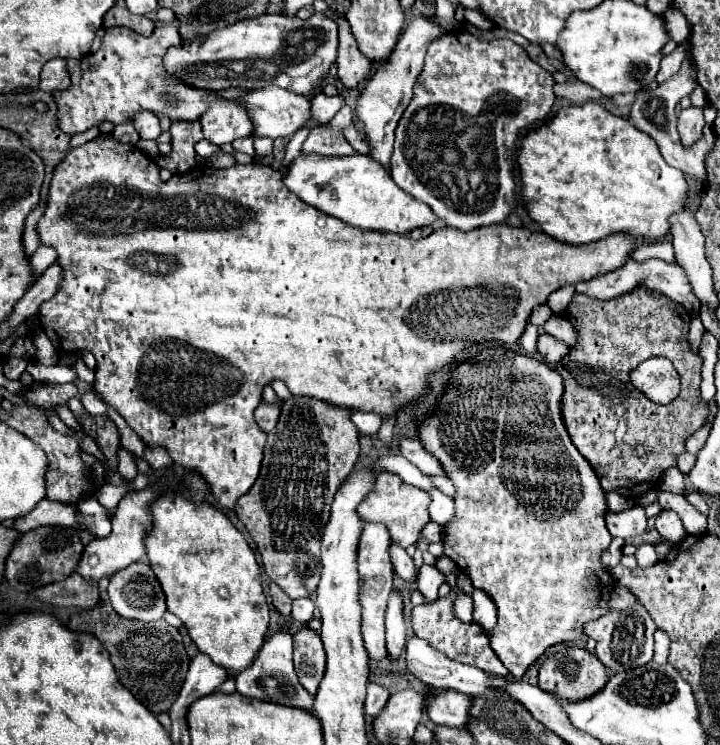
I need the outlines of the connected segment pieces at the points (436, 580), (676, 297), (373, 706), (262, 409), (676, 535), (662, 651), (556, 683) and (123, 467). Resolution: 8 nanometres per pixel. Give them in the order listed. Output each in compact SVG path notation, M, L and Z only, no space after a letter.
M427 564L419 569L418 591L422 591L422 595L426 597L426 603L438 599L438 589L440 589L442 583L446 583L446 575L440 573L440 569Z
M628 259L622 267L606 273L606 275L598 275L590 281L582 281L576 285L576 291L578 293L584 293L584 295L590 295L590 297L596 297L596 299L614 299L618 295L624 295L624 293L630 293L638 287L646 287L646 291L658 291L666 297L670 297L672 301L678 301L682 303L690 316L696 317L699 315L701 304L698 298L694 295L692 287L684 271L674 263L664 263L660 259L646 259L646 261L634 261L634 259Z
M368 683L368 695L366 695L366 703L364 703L364 711L366 715L380 715L382 707L386 705L386 701L390 699L390 691L378 683Z
M262 401L256 411L254 411L254 417L256 417L256 423L268 433L274 429L276 421L278 421L278 415L280 415L280 409L282 409L282 401L276 401L276 403L266 403Z
M666 509L662 511L658 517L656 517L656 529L662 537L678 543L684 539L684 525L682 525L682 519L678 517L678 513Z
M656 631L654 633L654 661L656 663L666 663L668 647L670 647L668 635L664 631Z
M560 647L556 653L546 657L546 661L540 665L540 679L538 687L542 687L548 693L556 693L568 701L584 699L600 691L608 681L606 667L598 661L596 655L592 655L588 649L582 647Z
M124 447L118 449L118 473L120 473L124 479L128 479L128 481L132 481L132 479L138 475L136 455L130 453L130 451L126 451Z

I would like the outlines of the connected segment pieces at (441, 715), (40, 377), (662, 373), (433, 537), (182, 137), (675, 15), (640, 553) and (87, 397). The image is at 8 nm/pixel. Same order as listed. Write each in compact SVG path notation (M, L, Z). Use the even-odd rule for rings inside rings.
M454 689L438 691L428 705L428 717L436 725L466 729L466 721L470 719L470 705L472 705L470 695L458 693Z
M30 361L26 371L40 383L72 383L76 381L76 371L72 367L46 367L38 361Z
M650 357L630 373L632 385L654 403L670 403L680 393L680 377L666 357Z
M430 521L426 527L424 527L424 531L422 531L422 537L424 539L428 539L428 541L442 541L442 527L438 525L438 523L434 523L434 521Z
M198 121L186 123L172 123L170 127L170 135L172 135L172 153L168 157L162 157L160 161L156 161L160 167L170 169L172 173L188 173L190 169L196 167L196 153L194 153L194 145L202 139L202 127Z
M670 7L664 15L668 31L670 31L670 39L676 43L684 43L690 37L690 23L688 19L682 15L682 11L676 11L676 7Z
M636 549L636 561L638 561L638 567L650 567L654 561L658 561L656 557L656 551L654 549Z
M87 391L81 398L81 401L86 411L93 417L108 416L106 405L101 399L96 397L92 391Z

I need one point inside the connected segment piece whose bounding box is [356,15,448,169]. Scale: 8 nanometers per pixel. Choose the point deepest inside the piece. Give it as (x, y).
(382, 102)

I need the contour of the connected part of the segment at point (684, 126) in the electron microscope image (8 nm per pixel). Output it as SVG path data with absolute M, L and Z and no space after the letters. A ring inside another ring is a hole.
M688 107L678 115L678 131L680 131L680 139L686 147L690 147L692 143L696 143L702 137L702 129L704 129L704 113L702 107Z

